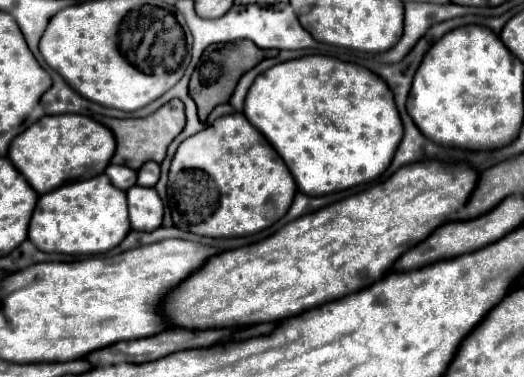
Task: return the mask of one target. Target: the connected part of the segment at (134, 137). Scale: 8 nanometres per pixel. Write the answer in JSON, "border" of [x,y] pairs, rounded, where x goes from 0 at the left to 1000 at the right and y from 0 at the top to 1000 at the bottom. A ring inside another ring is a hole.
{"border":[[[332,260],[321,276],[313,276],[309,286],[302,286],[294,302],[279,308],[279,313],[240,313],[240,318],[225,318],[225,313],[202,313],[202,308],[187,308],[187,318],[206,334],[221,366],[221,408],[214,414],[214,435],[233,435],[244,440],[252,451],[267,451],[271,435],[294,424],[294,430],[309,430],[317,414],[317,393],[321,382],[347,350],[355,313],[351,313],[351,276]]]}

